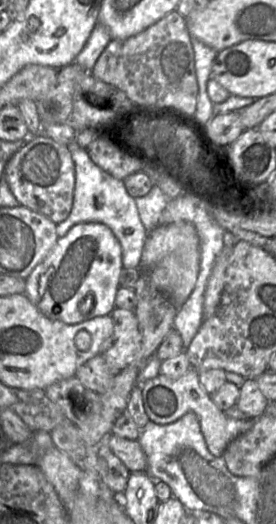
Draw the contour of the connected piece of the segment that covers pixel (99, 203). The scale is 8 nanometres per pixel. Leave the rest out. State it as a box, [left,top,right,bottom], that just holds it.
[40,122,149,268]

